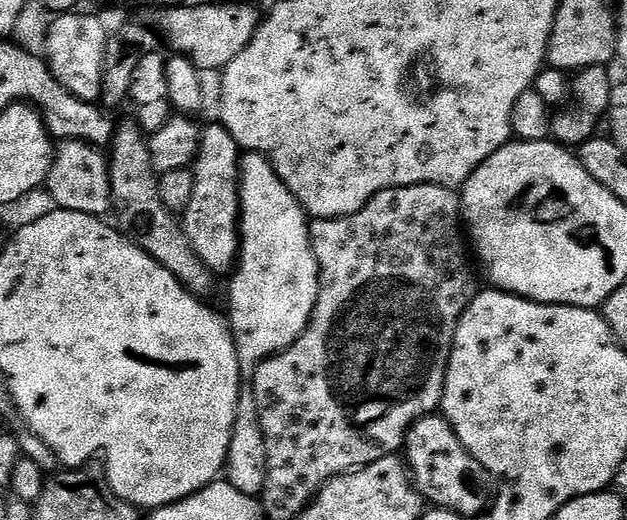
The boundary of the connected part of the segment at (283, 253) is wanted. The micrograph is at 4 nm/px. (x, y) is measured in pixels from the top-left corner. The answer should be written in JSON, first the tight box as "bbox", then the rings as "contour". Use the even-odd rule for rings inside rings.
{"bbox":[226,154,320,380],"contour":[[[245,154],[240,160],[240,258],[230,275],[232,284],[228,287],[228,311],[226,310],[228,328],[232,330],[234,345],[238,353],[241,380],[251,380],[256,367],[262,365],[264,359],[274,357],[278,353],[285,351],[290,345],[294,345],[298,341],[298,337],[302,337],[302,333],[314,313],[314,305],[318,301],[318,293],[320,292],[320,266],[314,257],[312,238],[308,232],[309,226],[310,219],[304,207],[294,197],[294,193],[290,193],[288,186],[280,180],[278,173],[272,168],[272,164],[269,163],[267,155]]]}

